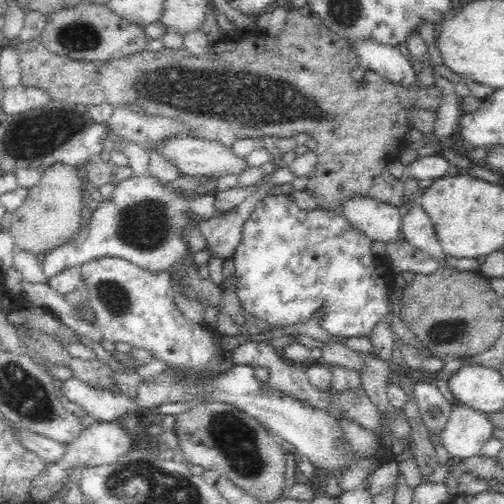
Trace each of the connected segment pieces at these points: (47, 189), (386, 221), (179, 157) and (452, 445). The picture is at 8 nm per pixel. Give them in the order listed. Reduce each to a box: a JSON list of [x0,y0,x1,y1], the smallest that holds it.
[[8,162,82,256],[338,195,402,243],[153,137,248,175],[440,403,495,459]]

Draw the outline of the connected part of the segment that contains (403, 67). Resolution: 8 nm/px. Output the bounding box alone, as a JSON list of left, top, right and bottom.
[350,38,419,88]

